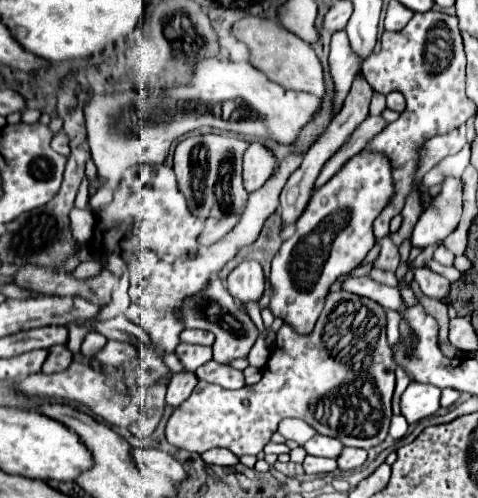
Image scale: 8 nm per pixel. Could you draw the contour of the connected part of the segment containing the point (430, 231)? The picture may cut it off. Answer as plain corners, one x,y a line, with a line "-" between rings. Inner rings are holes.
447,178
441,182
441,194
435,200
433,208
425,210
421,220
417,222
411,246
413,248
425,248
427,244
433,244
435,240
445,240
459,224
461,220
461,180

